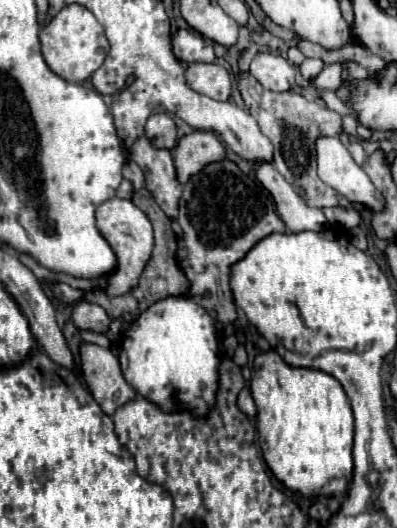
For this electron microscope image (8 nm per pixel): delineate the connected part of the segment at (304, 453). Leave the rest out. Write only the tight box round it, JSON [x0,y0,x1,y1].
[251,350,353,498]

